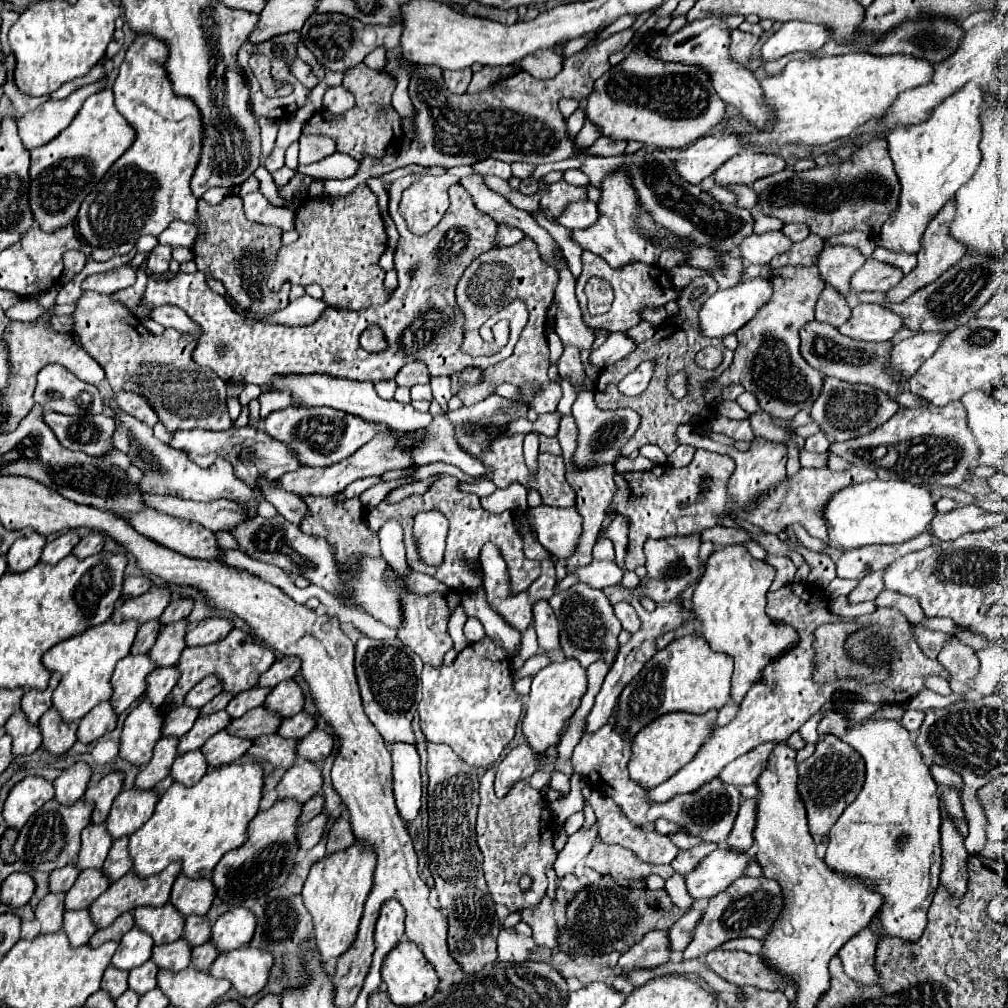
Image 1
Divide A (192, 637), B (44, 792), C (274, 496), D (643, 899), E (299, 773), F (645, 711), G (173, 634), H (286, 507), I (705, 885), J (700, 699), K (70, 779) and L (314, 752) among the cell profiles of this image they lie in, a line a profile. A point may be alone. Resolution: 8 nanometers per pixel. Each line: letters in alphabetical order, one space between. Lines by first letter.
A
B
C H
D
E
F J
G
I
K
L

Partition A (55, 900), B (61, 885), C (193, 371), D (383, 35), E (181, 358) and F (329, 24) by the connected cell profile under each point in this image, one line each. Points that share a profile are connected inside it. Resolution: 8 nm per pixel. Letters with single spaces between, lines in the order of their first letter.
A
B
C E
D F

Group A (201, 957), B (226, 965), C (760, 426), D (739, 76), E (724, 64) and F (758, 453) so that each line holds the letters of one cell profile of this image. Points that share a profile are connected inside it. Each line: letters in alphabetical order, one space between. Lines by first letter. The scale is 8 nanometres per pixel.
A
B
C
D E
F

